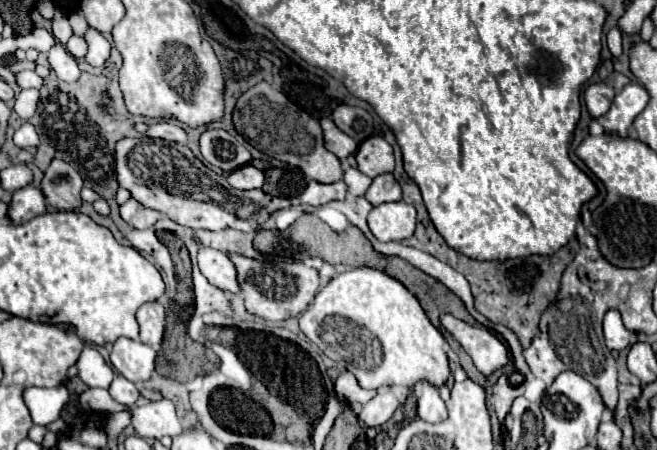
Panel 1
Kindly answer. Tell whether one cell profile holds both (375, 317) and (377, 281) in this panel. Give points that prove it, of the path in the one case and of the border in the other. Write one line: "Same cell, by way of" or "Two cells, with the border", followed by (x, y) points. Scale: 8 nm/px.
Same cell, by way of (373, 299)

